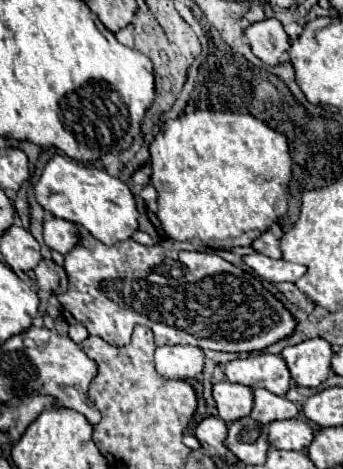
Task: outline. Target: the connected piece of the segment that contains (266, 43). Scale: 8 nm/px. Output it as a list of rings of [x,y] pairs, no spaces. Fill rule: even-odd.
[[[274,18],[252,24],[246,30],[246,38],[252,52],[268,66],[278,66],[282,54],[286,54],[290,48],[288,34],[284,32],[282,24]]]

